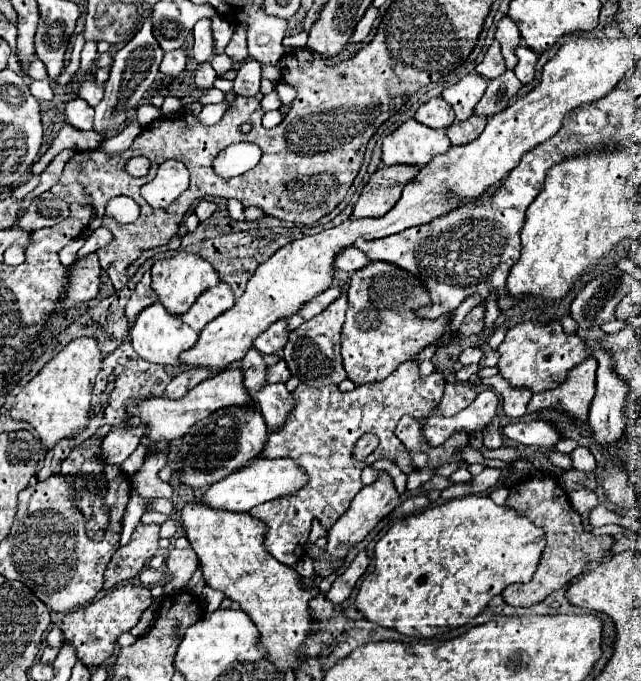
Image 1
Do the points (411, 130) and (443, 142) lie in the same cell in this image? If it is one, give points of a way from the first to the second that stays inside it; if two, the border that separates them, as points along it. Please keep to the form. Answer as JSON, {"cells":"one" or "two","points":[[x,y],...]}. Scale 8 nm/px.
{"cells":"one","points":[[425,142]]}

